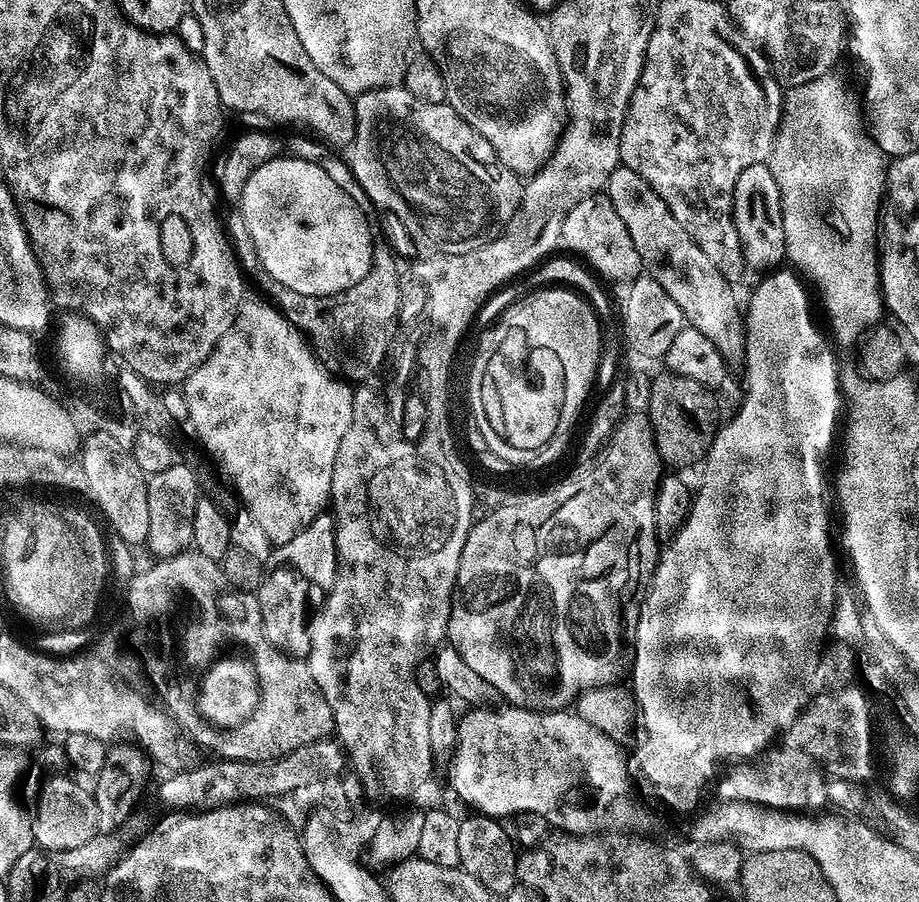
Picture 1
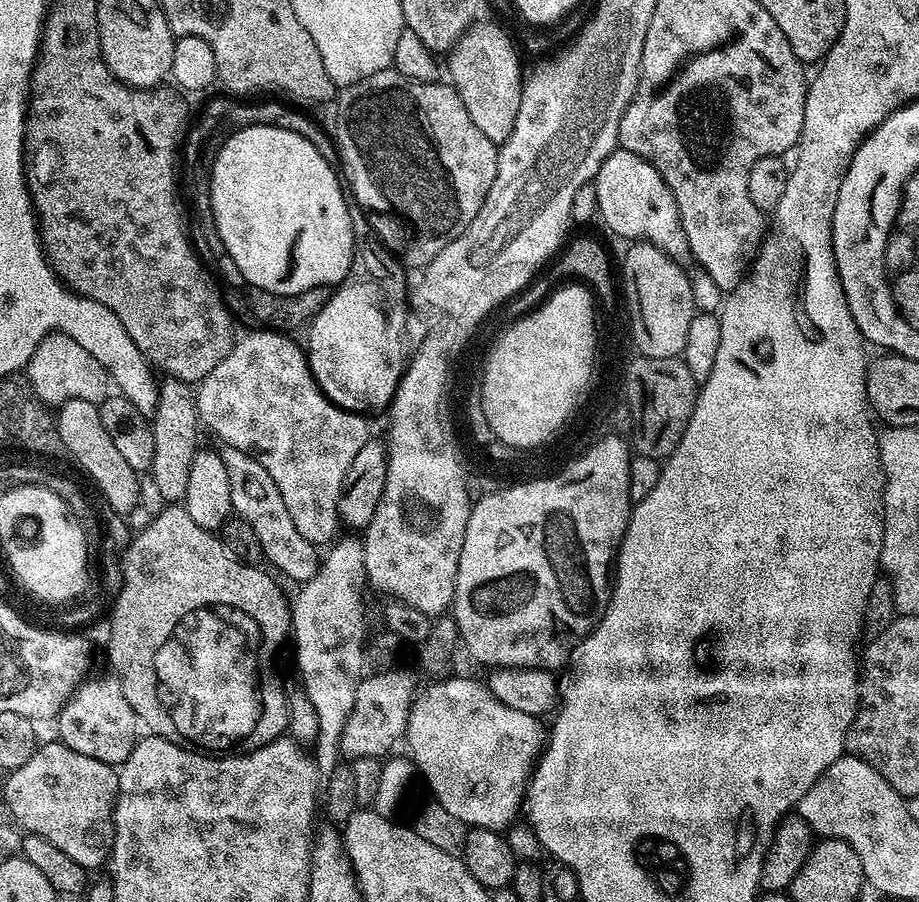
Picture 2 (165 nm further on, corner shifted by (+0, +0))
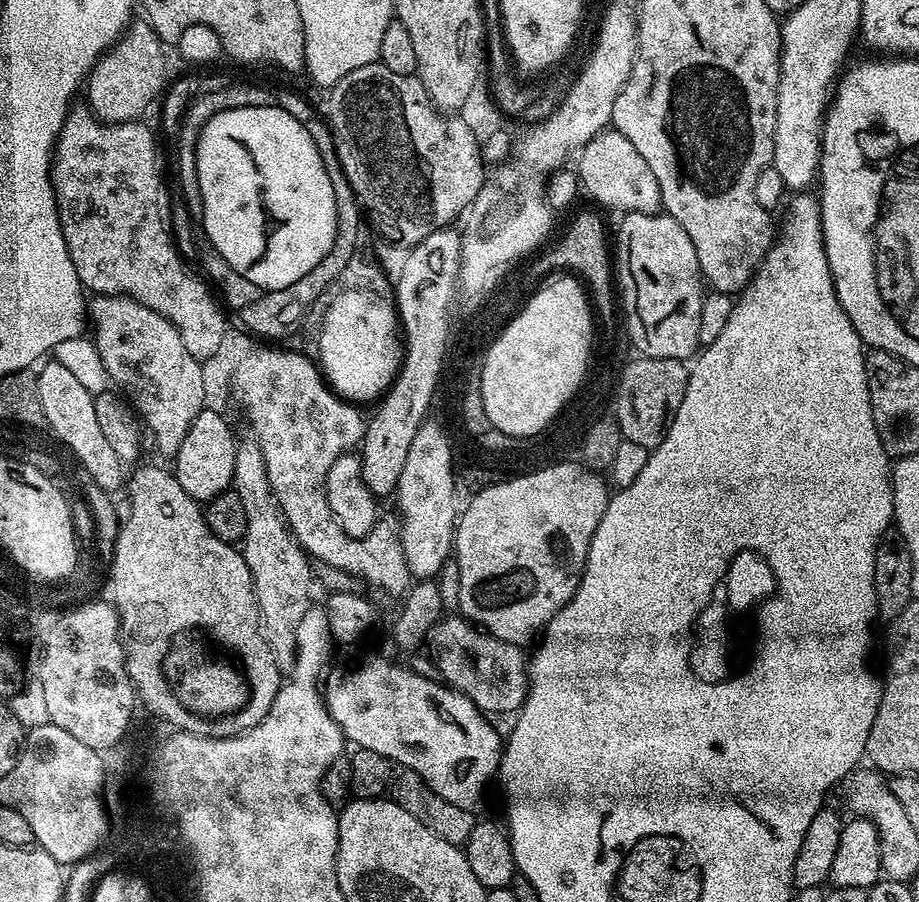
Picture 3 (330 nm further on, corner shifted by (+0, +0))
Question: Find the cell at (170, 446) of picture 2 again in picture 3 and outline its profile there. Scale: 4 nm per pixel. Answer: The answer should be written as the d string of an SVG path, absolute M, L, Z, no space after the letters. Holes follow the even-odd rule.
M93 295L86 312L109 381L136 409L141 421L152 427L157 450L168 458L176 457L190 422L205 409L201 361L186 350L182 334L169 320L128 296Z

